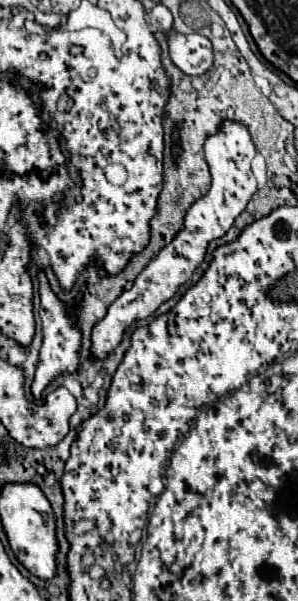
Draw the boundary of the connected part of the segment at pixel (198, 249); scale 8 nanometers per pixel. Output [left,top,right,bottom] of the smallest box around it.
[90,119,258,361]

